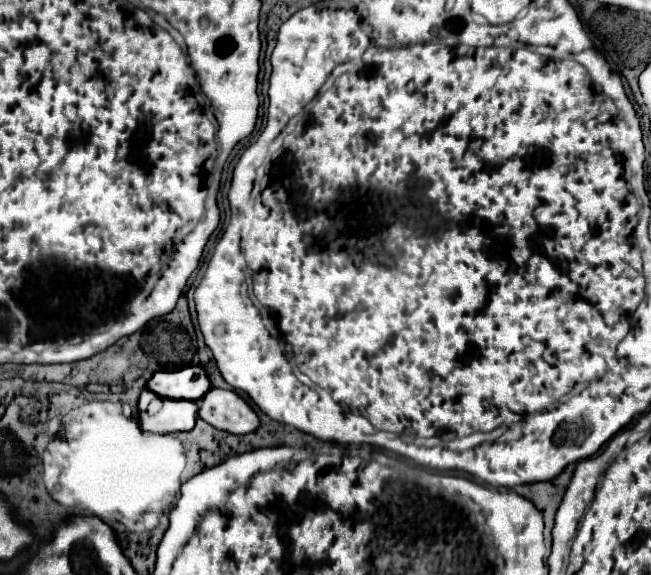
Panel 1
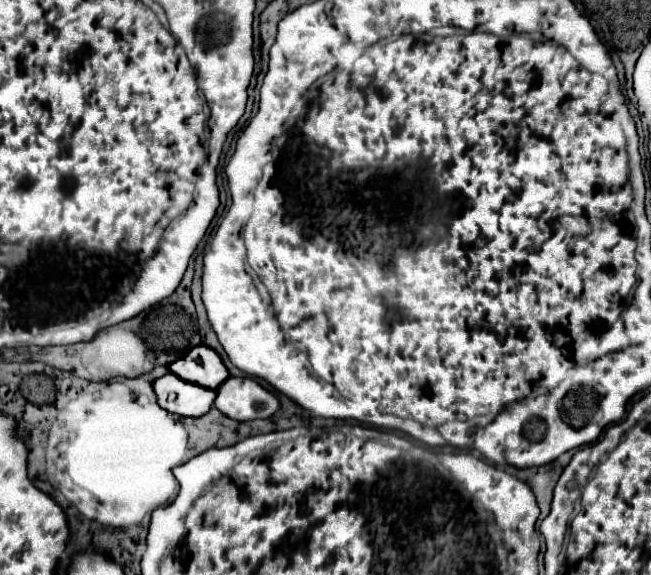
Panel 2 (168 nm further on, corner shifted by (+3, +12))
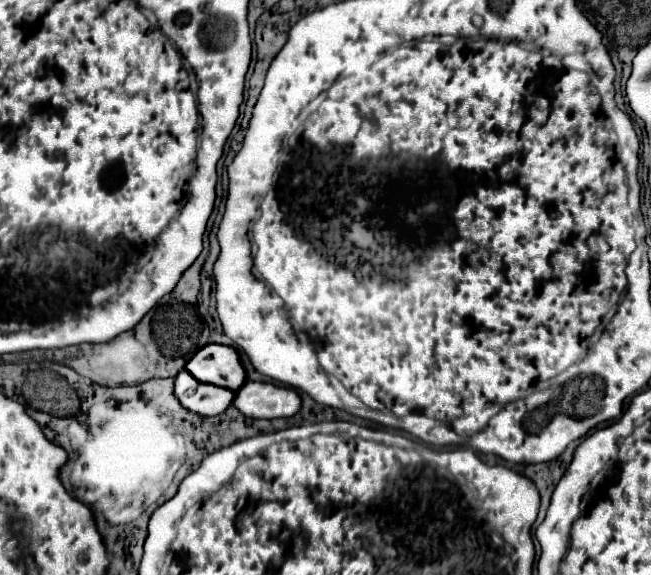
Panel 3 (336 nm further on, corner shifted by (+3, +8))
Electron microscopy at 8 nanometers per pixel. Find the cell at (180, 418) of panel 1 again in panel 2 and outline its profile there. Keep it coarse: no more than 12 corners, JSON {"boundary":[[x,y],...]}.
{"boundary":[[171,372],[153,382],[157,404],[195,418],[209,412],[215,390]]}

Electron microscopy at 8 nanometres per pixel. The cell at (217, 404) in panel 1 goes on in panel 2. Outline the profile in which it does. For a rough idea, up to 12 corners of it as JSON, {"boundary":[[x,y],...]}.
{"boundary":[[227,378],[215,408],[239,422],[269,418],[279,400],[251,378]]}

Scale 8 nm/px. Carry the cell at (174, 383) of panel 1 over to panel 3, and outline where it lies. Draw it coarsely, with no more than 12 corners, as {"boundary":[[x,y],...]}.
{"boundary":[[207,344],[185,368],[233,392],[245,382],[237,350]]}

